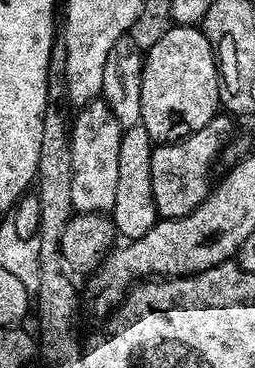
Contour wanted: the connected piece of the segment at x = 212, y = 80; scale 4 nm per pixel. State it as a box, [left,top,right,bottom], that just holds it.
[141,25,220,144]

